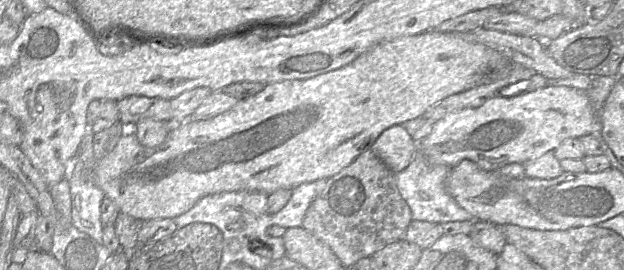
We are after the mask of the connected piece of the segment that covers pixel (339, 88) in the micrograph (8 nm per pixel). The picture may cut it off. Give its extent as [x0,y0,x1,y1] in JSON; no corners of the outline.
[90,29,501,221]

